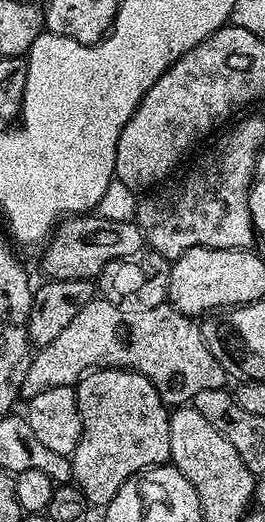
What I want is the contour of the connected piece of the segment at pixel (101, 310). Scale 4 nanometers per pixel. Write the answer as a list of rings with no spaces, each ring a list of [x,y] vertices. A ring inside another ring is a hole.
[[[94,298],[87,302],[87,306],[83,306],[83,310],[79,310],[79,314],[75,314],[75,318],[71,318],[67,330],[62,330],[55,337],[55,342],[40,349],[32,357],[20,395],[28,398],[55,386],[72,388],[79,383],[86,372],[102,366],[127,368],[131,372],[143,374],[153,383],[161,399],[169,406],[188,405],[199,394],[203,394],[203,390],[225,388],[227,384],[223,366],[219,366],[217,359],[211,354],[201,333],[200,323],[194,317],[184,316],[168,302],[155,306],[151,310],[124,312],[103,298]]]

